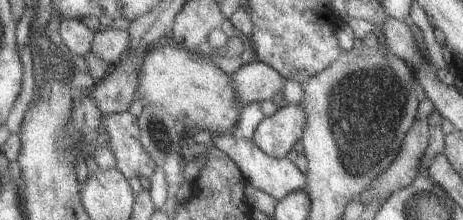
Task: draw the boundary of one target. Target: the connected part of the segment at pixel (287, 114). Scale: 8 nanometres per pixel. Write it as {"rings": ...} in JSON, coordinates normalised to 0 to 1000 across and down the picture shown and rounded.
{"rings":[[[650,464],[616,477],[557,573],[546,636],[592,714],[624,714],[665,577],[665,509]]]}

